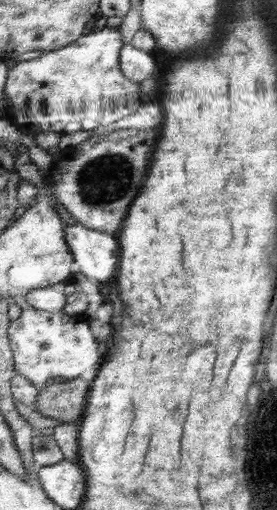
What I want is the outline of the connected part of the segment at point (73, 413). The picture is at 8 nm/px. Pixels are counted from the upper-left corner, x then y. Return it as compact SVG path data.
M89 372L79 378L55 382L38 392L34 410L65 423L79 423L88 409L88 394L96 373Z

